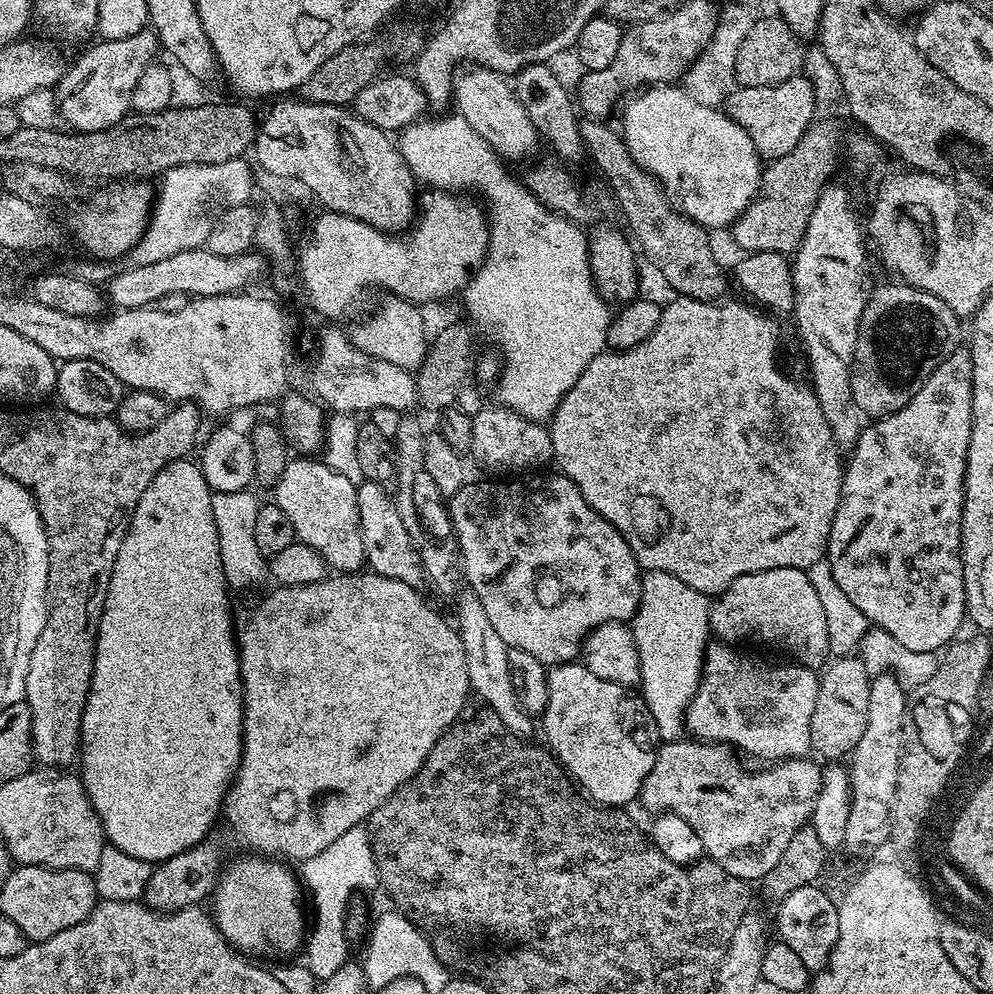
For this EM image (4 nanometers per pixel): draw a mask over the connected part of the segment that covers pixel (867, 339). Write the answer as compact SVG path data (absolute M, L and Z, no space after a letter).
M895 282L896 284L884 284L881 288L876 288L867 293L866 303L862 310L862 318L858 326L858 342L854 346L854 358L852 359L852 385L854 386L854 402L858 402L861 412L868 418L879 418L889 416L898 410L902 410L906 406L906 402L910 402L910 398L914 398L914 394L918 394L918 390L922 390L922 386L934 374L934 370L940 363L948 357L951 352L961 347L960 340L960 324L961 317L954 314L954 310L950 310L950 306L946 306L946 302L942 302L942 298L938 298L934 294L924 292L921 288L913 288L912 285L903 282Z

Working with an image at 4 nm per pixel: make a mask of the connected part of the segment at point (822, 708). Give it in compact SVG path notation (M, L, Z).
M859 655L835 657L823 669L820 676L818 702L814 702L814 718L810 718L812 752L817 757L825 756L825 761L836 762L856 749L858 738L862 738L862 730L866 730L871 685L872 676L860 661Z

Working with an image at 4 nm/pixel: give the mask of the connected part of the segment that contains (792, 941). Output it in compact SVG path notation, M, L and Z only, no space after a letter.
M816 884L798 886L786 898L779 901L774 920L774 932L780 935L779 943L794 950L809 973L821 972L828 966L828 959L840 937L840 909L835 899L831 900Z

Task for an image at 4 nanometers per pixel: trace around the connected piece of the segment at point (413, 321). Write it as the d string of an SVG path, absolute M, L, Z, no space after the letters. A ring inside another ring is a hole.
M388 294L381 300L384 301L372 313L369 311L356 322L361 324L351 325L353 328L350 328L350 335L354 346L374 358L382 358L382 362L390 362L394 366L402 366L402 370L415 373L426 358L430 343L430 331L424 325L424 316L420 313L423 311L411 300L404 300L400 296Z

